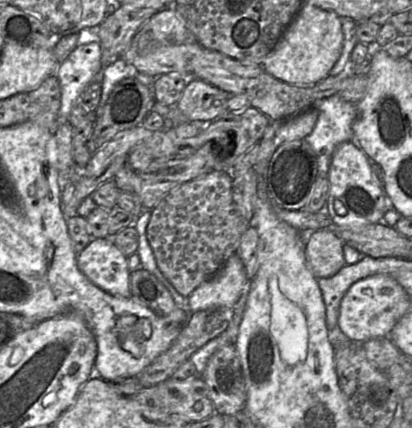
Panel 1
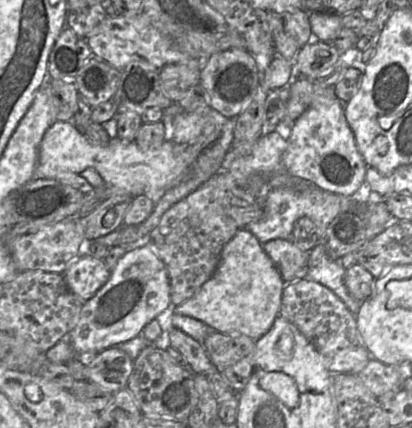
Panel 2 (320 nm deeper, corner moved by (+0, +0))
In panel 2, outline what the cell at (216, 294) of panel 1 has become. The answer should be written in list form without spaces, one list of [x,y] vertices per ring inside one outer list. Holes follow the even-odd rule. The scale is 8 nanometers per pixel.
[[[240,229],[224,246],[218,265],[196,294],[173,312],[195,318],[222,334],[242,334],[254,341],[272,327],[279,315],[285,283],[262,244],[246,229]]]

